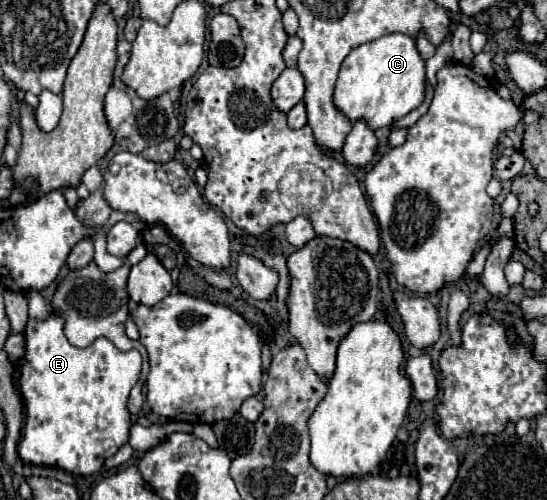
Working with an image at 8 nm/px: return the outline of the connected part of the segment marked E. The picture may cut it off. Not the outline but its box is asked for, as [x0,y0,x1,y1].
[18,314,142,476]

